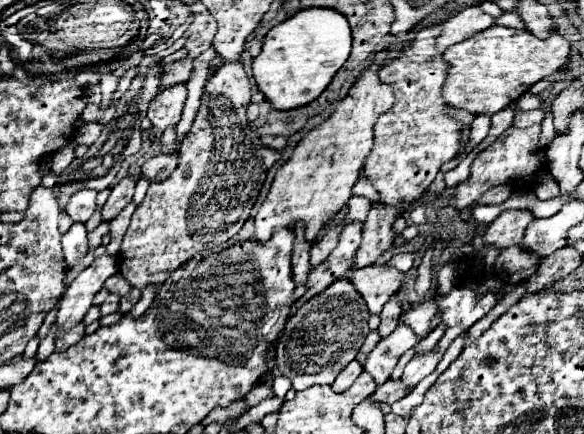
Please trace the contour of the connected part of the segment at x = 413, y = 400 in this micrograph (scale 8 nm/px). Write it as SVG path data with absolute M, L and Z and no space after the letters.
M426 376L426 380L422 380L422 384L410 394L410 396L404 396L402 400L398 400L394 406L390 406L390 412L396 414L396 416L402 416L402 418L410 418L410 412L422 402L426 390L434 384L434 380L430 376Z

